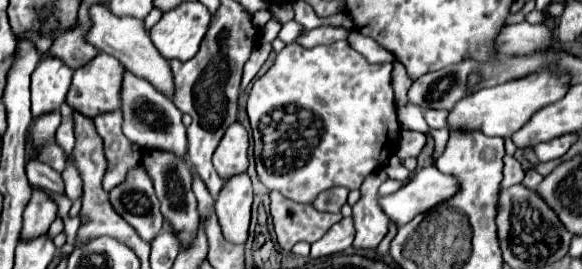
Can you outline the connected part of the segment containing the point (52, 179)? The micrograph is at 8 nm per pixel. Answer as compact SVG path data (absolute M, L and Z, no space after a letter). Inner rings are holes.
M27 160L27 178L33 186L41 186L41 188L49 188L51 192L63 192L63 180L61 174L55 172L51 166L47 166L41 160Z

